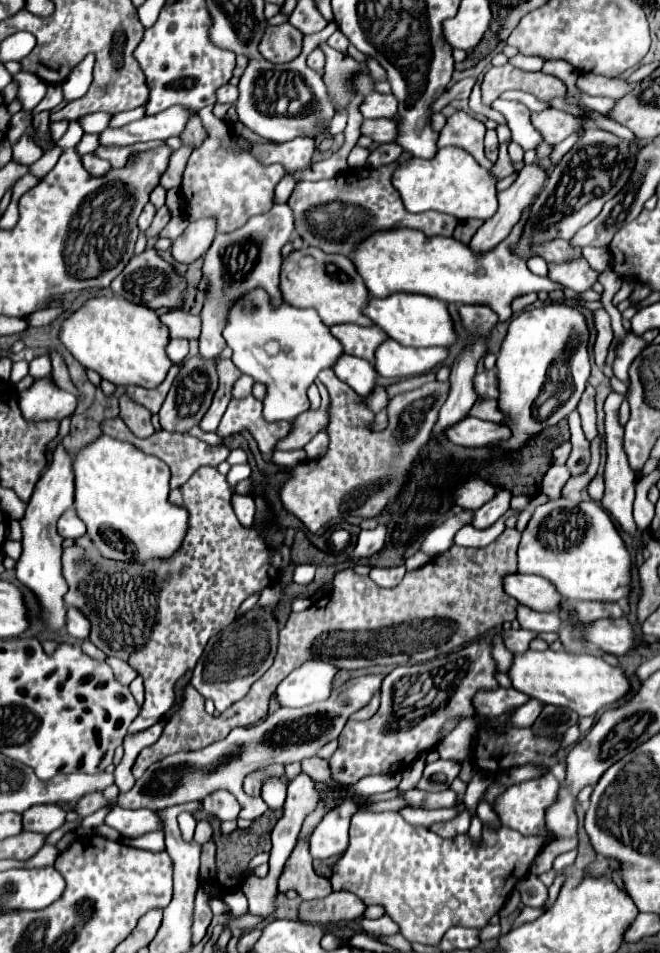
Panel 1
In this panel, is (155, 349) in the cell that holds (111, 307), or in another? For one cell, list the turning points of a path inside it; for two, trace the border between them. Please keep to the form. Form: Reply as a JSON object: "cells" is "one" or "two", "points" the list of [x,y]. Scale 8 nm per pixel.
{"cells":"one","points":[[127,336]]}

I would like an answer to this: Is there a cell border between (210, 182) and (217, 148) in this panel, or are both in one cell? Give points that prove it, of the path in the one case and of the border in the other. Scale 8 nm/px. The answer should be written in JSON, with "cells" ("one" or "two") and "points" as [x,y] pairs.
{"cells":"one","points":[[227,168]]}

